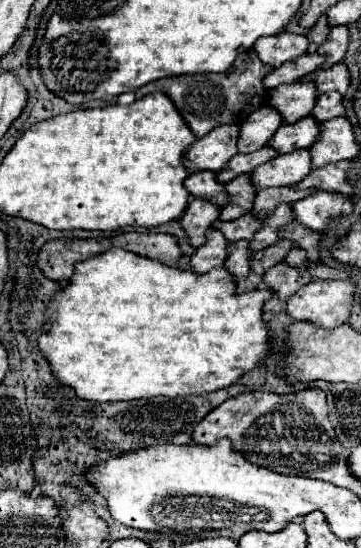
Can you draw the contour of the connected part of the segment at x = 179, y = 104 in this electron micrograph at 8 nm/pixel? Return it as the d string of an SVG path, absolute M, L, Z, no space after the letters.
M253 50L241 52L229 72L221 74L187 74L187 76L173 76L151 82L139 90L139 94L147 94L153 90L161 90L167 94L185 124L189 124L195 138L205 136L217 126L223 124L241 124L253 110L265 106L267 90L263 88L263 78L269 74L269 66L263 64Z

